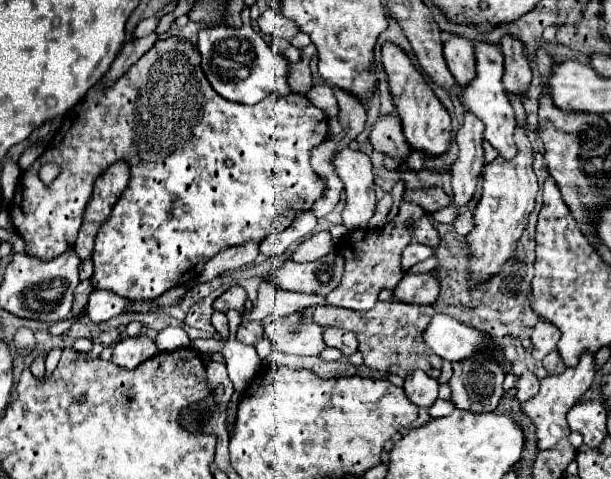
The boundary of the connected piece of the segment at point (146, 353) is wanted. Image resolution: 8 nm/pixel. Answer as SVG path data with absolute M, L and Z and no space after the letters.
M123 334L123 340L119 344L115 344L115 348L113 348L111 362L119 368L135 370L135 366L153 358L155 354L157 354L157 346L151 338L145 338L145 336L129 338L127 334Z

